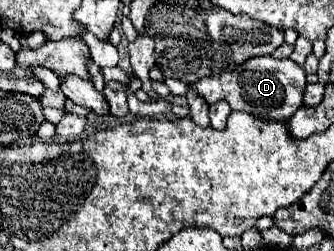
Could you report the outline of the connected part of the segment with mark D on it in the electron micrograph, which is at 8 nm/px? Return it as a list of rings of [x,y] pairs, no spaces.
[[[251,57],[235,71],[205,77],[191,85],[209,105],[215,105],[219,99],[225,99],[231,109],[245,111],[255,117],[263,119],[289,119],[303,103],[303,89],[305,89],[305,69],[295,65],[291,59],[273,59],[273,57]]]

